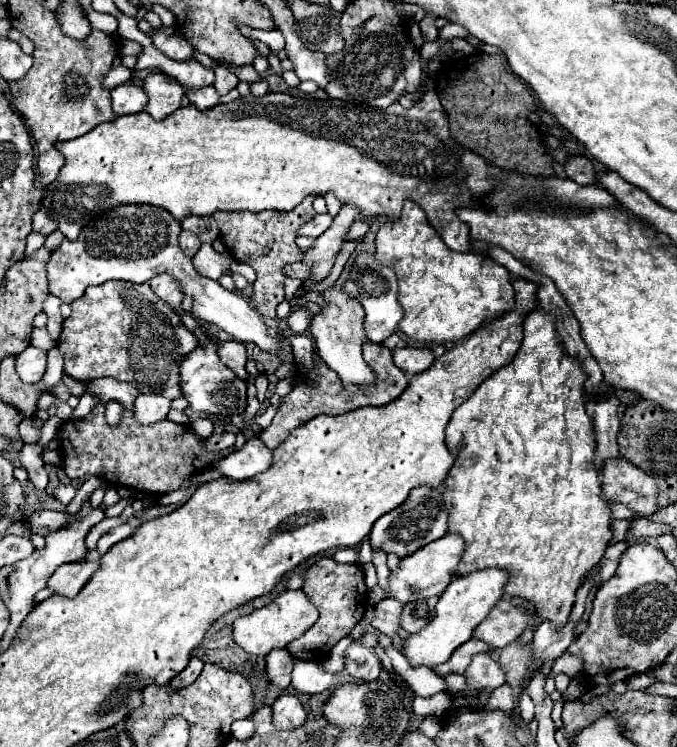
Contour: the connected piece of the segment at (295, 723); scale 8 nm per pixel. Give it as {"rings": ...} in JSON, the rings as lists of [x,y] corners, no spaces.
{"rings":[[[295,689],[283,691],[273,703],[273,721],[275,721],[275,727],[279,729],[295,729],[305,721],[305,717],[307,713]]]}

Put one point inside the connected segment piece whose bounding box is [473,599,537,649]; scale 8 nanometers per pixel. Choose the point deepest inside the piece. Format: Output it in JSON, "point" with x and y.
{"point":[505,623]}

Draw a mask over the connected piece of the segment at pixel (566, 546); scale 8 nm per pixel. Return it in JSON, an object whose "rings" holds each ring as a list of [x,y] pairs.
{"rings":[[[541,307],[533,309],[523,319],[523,341],[521,341],[521,347],[519,347],[517,355],[513,357],[513,361],[507,363],[505,367],[501,367],[499,371],[495,371],[489,379],[485,379],[475,389],[475,393],[461,407],[455,409],[451,421],[445,429],[447,447],[455,455],[455,463],[445,479],[445,483],[447,483],[445,505],[449,511],[449,531],[459,533],[465,539],[465,553],[459,563],[457,575],[467,575],[471,571],[479,571],[479,569],[487,569],[487,567],[505,569],[511,573],[509,585],[505,585],[507,595],[523,597],[523,599],[535,603],[535,609],[541,619],[549,619],[555,625],[565,625],[567,617],[571,613],[573,601],[575,601],[575,589],[577,589],[579,581],[583,581],[583,577],[587,575],[587,569],[591,569],[593,565],[597,565],[601,561],[601,557],[611,541],[609,525],[611,525],[613,517],[611,517],[609,501],[605,501],[601,497],[601,481],[597,477],[597,469],[593,463],[597,443],[595,443],[595,433],[593,433],[593,419],[587,415],[585,401],[583,401],[583,383],[587,381],[587,373],[583,371],[581,361],[577,357],[571,357],[565,353],[565,347],[557,339],[555,321],[557,321],[557,315],[553,311],[545,311]]]}

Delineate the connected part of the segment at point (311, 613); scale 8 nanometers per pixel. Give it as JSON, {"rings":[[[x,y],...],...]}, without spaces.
{"rings":[[[301,589],[285,591],[275,601],[271,601],[269,605],[265,605],[261,609],[255,609],[251,615],[235,619],[235,623],[233,623],[233,637],[235,637],[235,643],[241,649],[245,649],[247,653],[265,657],[271,649],[285,647],[293,639],[301,637],[307,631],[307,627],[311,627],[315,621],[317,621],[317,609],[307,599],[307,595]]]}

